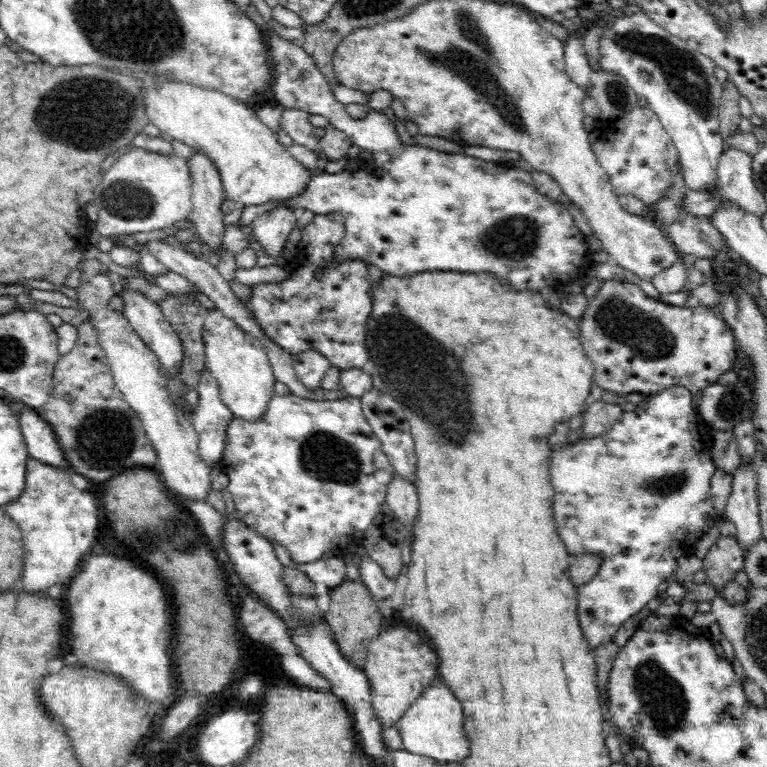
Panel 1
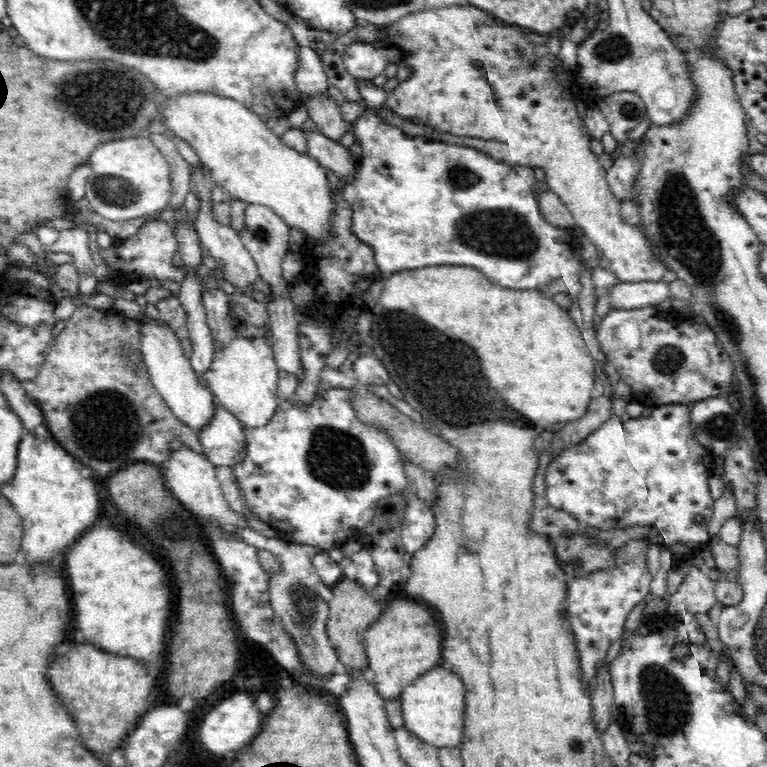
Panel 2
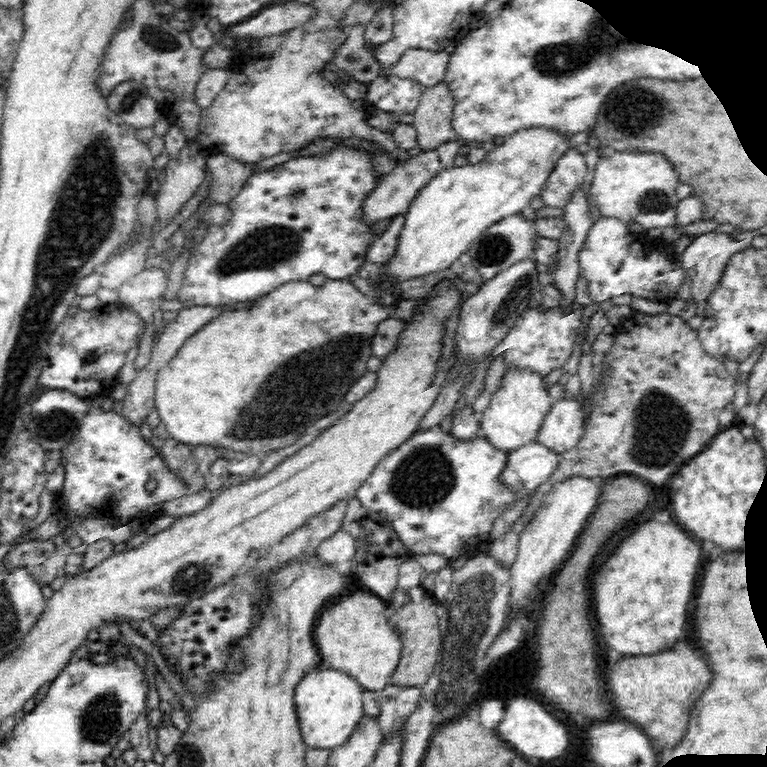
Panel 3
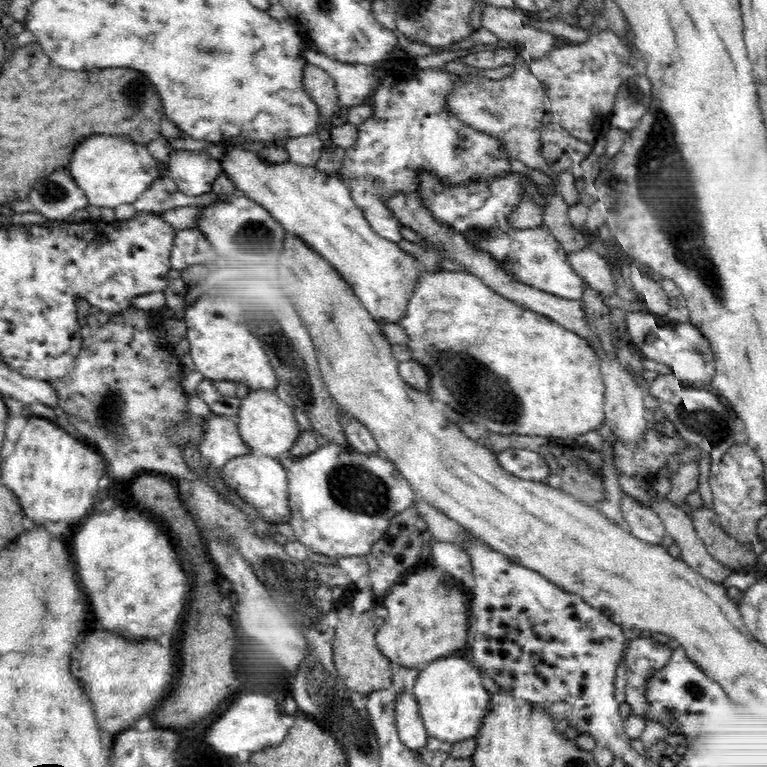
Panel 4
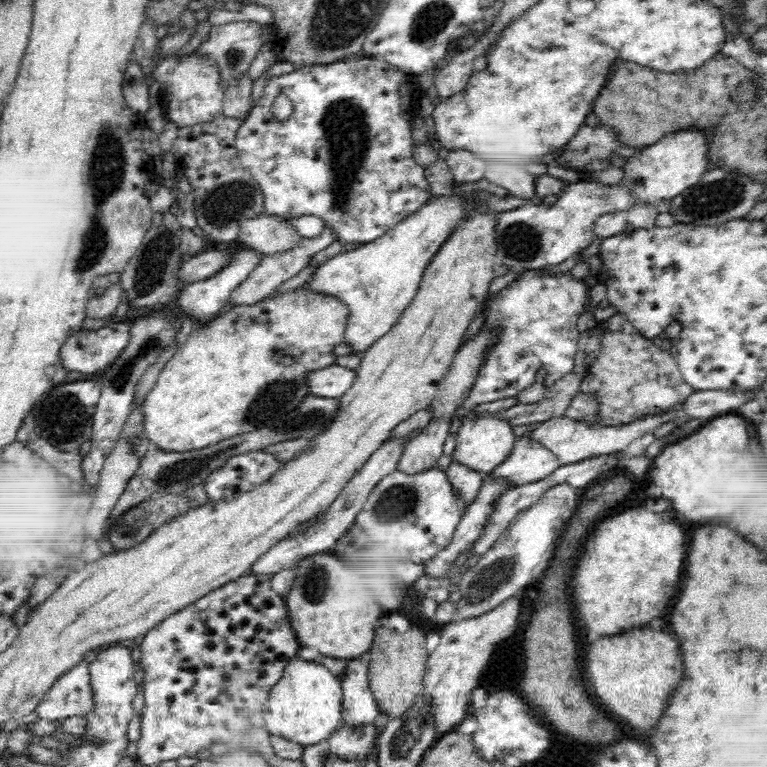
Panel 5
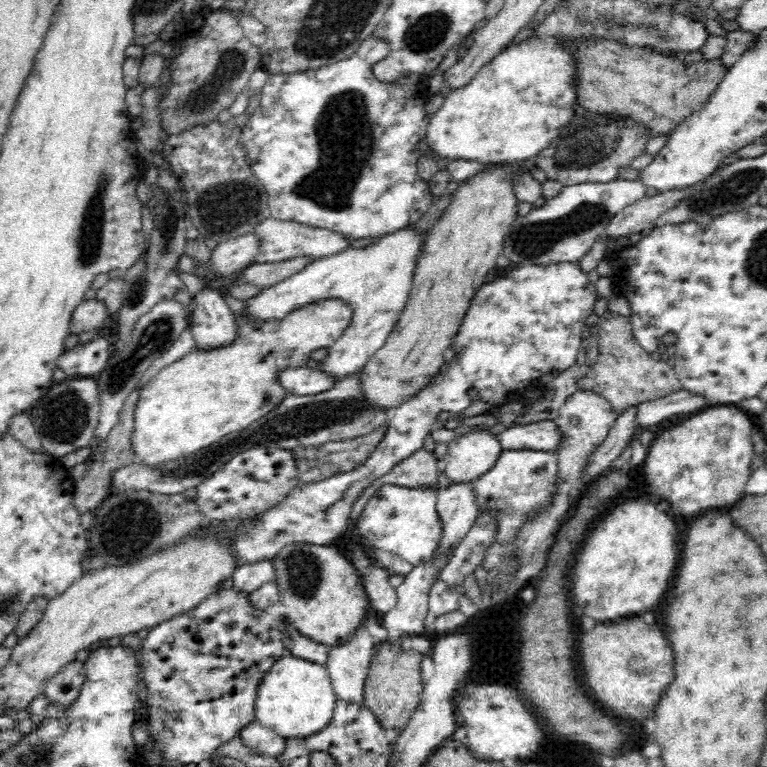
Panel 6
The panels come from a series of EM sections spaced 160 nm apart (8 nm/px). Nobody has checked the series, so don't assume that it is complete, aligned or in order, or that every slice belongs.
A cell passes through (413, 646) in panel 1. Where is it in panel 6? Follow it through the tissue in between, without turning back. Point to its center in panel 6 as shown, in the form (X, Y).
(322, 593)

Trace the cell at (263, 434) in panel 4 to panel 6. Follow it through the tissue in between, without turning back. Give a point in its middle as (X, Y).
(470, 457)

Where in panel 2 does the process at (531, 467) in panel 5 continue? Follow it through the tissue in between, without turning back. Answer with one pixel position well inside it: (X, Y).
(169, 370)

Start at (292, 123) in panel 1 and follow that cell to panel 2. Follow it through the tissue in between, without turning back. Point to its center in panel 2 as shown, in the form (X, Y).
(330, 153)

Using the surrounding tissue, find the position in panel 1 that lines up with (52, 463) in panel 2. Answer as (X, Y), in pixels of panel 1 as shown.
(56, 474)

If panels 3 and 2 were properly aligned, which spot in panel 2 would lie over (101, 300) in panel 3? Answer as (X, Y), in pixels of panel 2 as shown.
(662, 307)

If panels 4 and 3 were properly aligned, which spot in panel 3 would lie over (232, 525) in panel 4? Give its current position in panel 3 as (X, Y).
(538, 528)

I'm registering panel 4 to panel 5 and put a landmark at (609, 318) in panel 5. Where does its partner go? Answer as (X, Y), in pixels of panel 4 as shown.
(154, 311)

